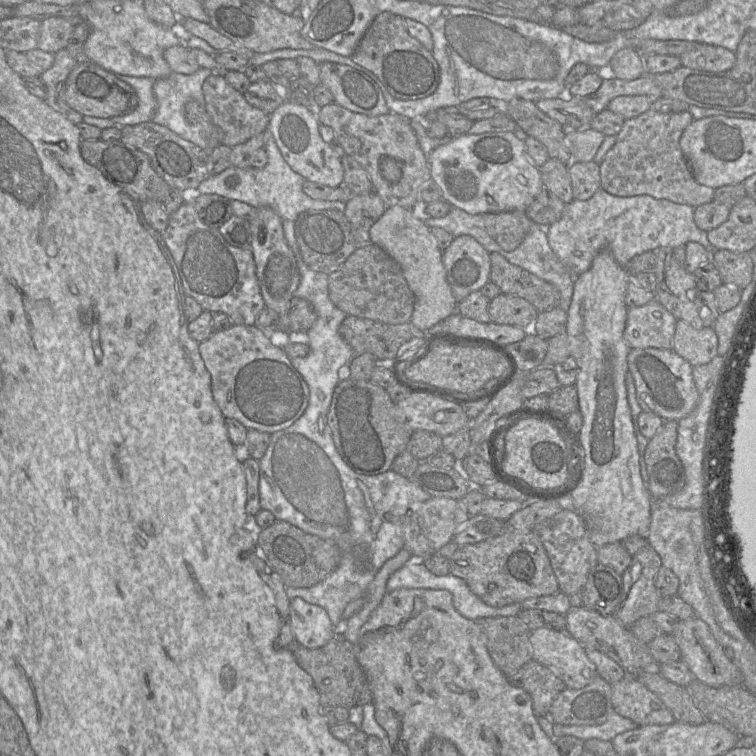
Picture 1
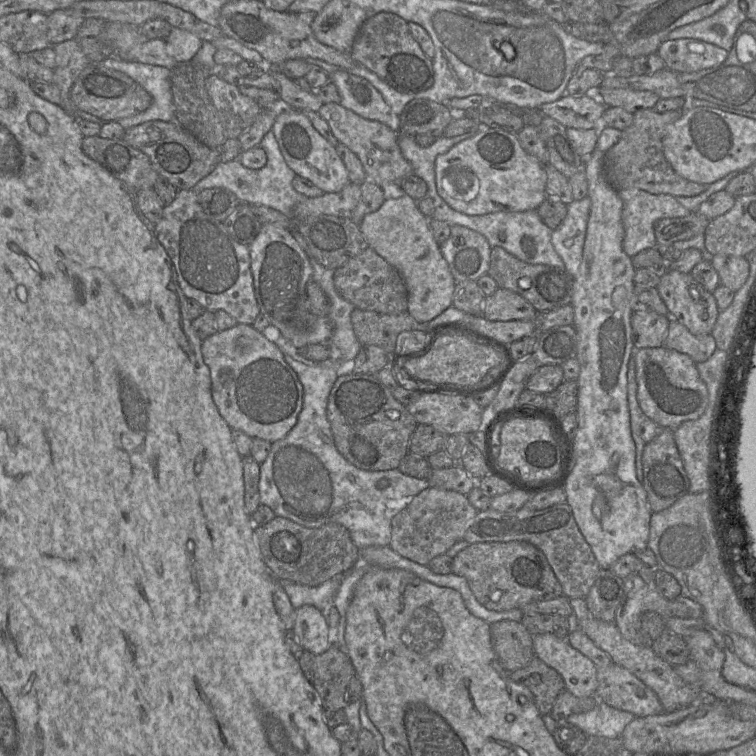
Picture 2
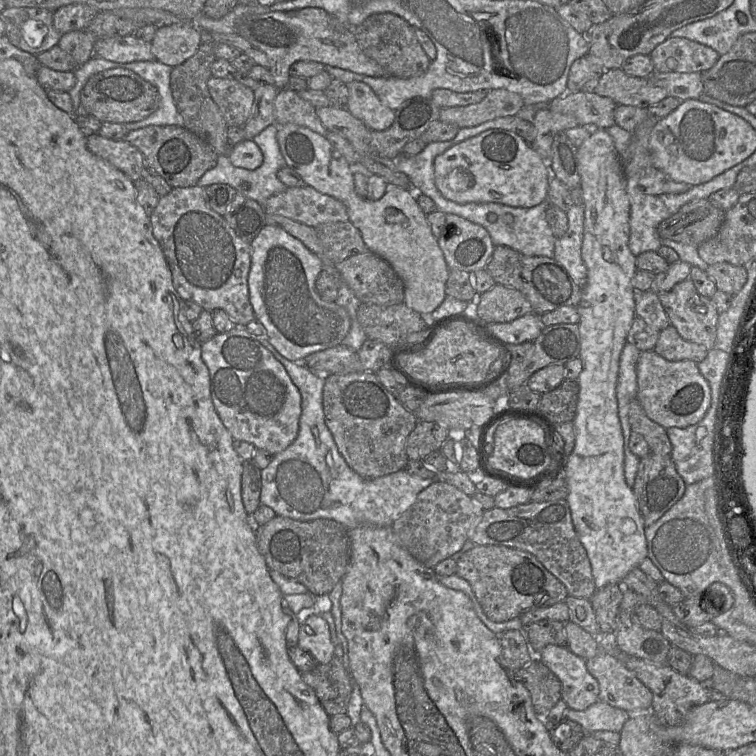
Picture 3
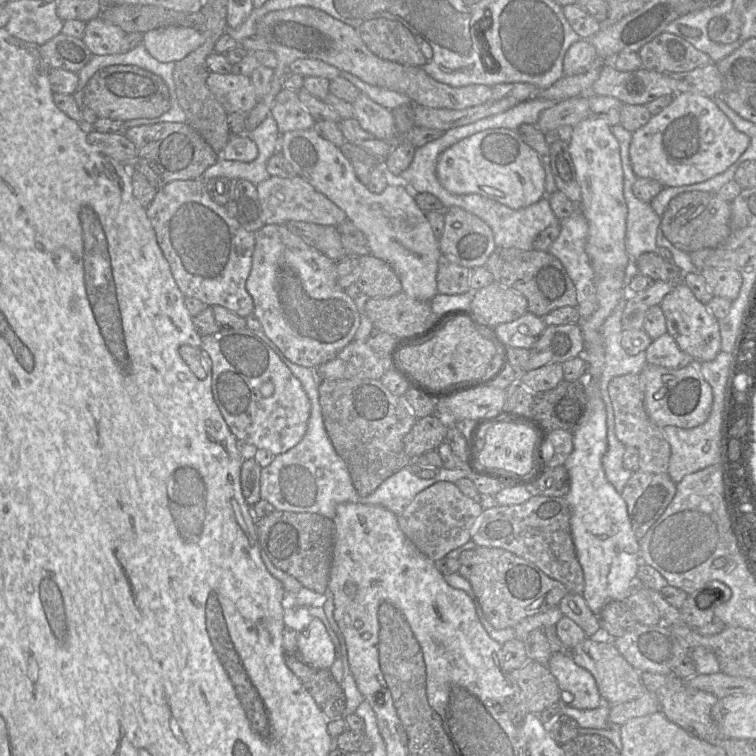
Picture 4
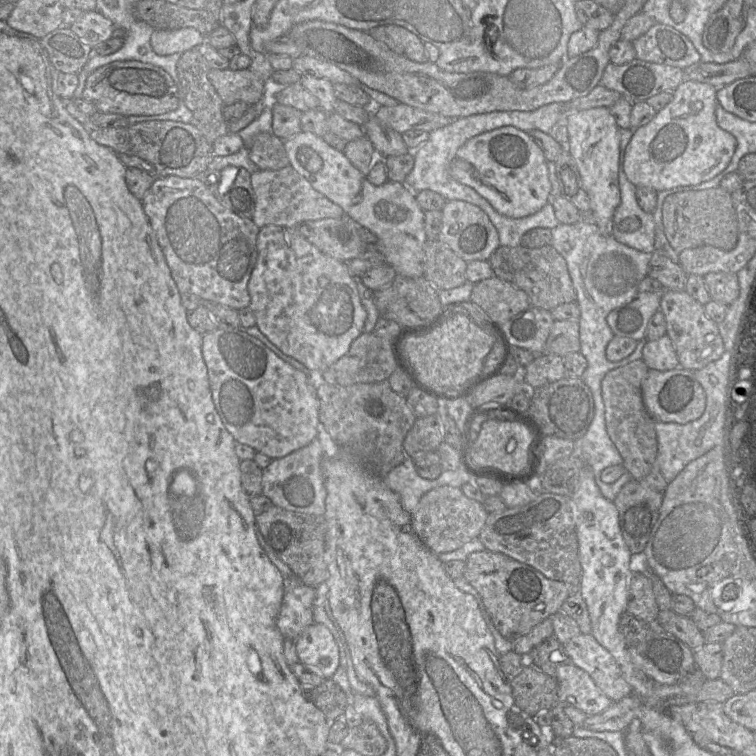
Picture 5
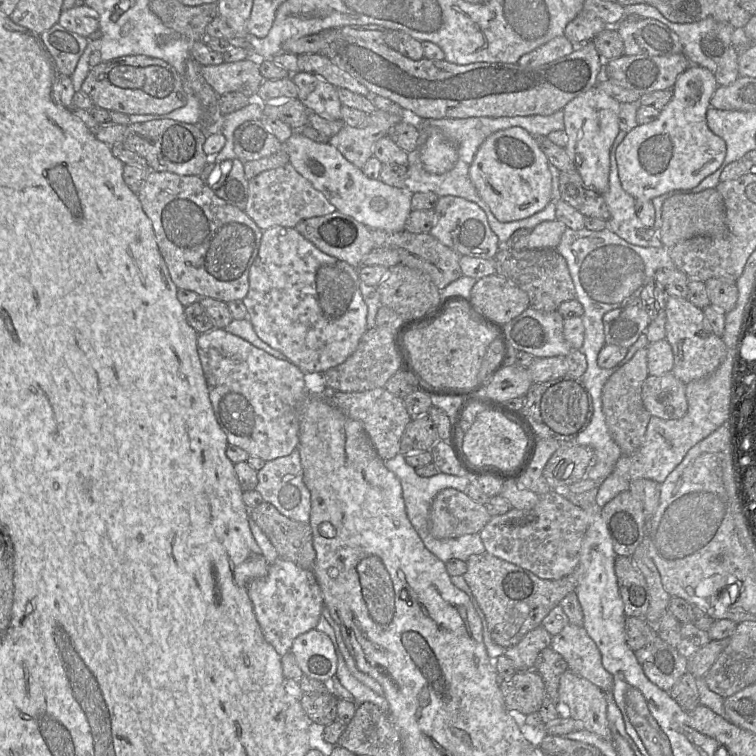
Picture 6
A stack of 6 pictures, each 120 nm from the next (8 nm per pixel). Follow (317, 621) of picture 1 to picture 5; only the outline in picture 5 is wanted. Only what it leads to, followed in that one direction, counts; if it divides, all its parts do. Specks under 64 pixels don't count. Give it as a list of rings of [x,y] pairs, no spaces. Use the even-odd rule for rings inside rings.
[[[314,622],[304,629],[296,639],[296,652],[299,661],[323,679],[330,679],[339,667],[337,645],[322,624]]]

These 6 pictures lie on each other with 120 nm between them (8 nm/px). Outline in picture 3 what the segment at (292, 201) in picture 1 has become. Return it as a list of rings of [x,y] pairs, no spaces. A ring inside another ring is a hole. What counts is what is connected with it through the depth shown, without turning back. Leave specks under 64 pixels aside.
[[[271,124],[252,139],[263,154],[264,159],[260,167],[255,170],[236,167],[231,163],[227,155],[219,155],[216,166],[208,170],[200,178],[197,185],[205,188],[212,184],[227,184],[262,206],[268,198],[286,190],[287,187],[277,177],[278,171],[287,166],[277,141],[278,127],[277,124]]]

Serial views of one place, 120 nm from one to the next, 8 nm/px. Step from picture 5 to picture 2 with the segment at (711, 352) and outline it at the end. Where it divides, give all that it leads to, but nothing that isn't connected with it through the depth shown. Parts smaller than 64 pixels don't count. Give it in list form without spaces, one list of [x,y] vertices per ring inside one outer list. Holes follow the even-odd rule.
[[[667,270],[660,276],[656,289],[670,316],[693,335],[711,334],[719,313],[716,300],[691,273]]]

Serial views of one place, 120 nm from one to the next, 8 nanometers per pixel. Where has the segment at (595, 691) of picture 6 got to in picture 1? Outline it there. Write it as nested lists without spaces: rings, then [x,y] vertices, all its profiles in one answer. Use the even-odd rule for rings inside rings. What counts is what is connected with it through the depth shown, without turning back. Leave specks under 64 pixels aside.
[[[538,628],[530,632],[532,659],[553,669],[569,689],[581,689],[598,676],[584,646],[567,631]]]

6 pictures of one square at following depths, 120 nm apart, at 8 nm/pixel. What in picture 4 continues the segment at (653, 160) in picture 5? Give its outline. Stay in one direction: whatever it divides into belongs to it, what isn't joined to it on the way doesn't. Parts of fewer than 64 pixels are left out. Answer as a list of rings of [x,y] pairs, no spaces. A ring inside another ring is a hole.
[[[675,93],[673,102],[633,133],[630,162],[638,178],[659,181],[664,187],[704,182],[725,172],[748,148],[750,138],[735,128],[712,98]]]

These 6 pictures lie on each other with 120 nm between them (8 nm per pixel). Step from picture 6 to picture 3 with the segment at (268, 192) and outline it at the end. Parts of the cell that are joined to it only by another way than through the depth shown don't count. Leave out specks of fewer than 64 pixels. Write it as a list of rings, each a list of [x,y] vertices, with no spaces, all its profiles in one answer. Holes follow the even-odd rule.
[[[310,186],[287,187],[263,205],[266,214],[280,215],[309,227],[349,220],[345,205]]]

